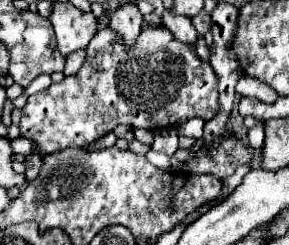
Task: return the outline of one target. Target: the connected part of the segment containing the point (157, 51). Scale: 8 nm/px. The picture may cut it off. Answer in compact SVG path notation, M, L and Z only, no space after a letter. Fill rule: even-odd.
M165 26L143 28L137 46L131 48L121 46L117 34L105 28L89 42L87 60L77 74L27 98L19 128L21 136L33 140L39 154L47 156L69 146L85 146L117 124L157 130L195 116L211 120L217 110L217 76L213 68L203 64L195 50L177 42Z

